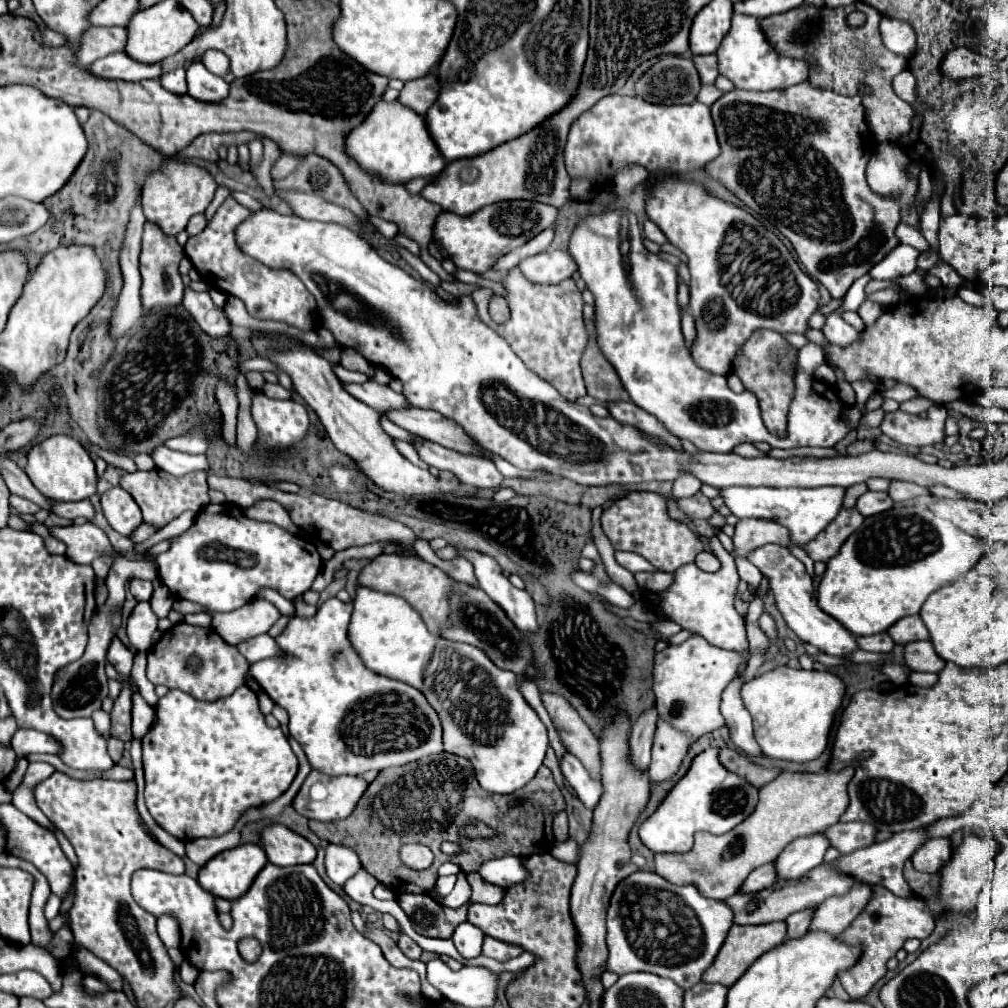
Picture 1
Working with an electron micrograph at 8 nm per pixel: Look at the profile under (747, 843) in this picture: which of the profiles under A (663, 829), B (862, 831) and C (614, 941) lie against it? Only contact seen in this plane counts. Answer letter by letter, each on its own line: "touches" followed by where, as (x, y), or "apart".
A: touches (711, 832)
B: touches (830, 825)
C: touches (687, 884)

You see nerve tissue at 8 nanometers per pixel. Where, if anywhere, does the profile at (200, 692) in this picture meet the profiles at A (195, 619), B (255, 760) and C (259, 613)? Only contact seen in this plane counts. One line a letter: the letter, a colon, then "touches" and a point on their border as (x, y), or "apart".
A: touches (195, 625)
B: touches (206, 700)
C: touches (221, 637)

